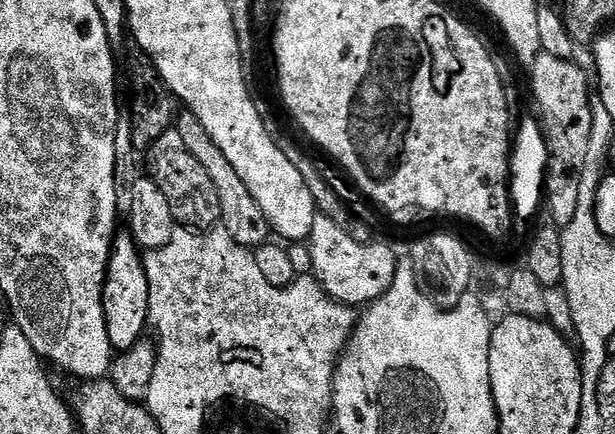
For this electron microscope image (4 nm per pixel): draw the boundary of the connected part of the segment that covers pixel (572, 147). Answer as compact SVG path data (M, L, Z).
M541 53L530 68L530 84L540 110L539 117L549 146L549 155L555 163L557 160L562 167L572 172L578 172L586 160L592 128L589 77L575 64L572 60Z

